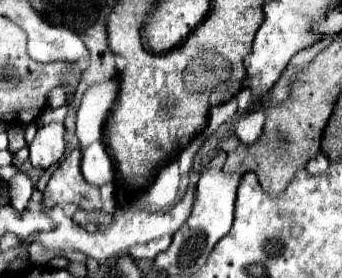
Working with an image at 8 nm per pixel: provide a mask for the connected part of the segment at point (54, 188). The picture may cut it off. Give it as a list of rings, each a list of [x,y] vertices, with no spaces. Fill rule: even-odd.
[[[74,148],[70,152],[70,156],[60,162],[58,170],[52,174],[52,178],[44,190],[44,206],[52,208],[58,204],[78,204],[84,210],[98,210],[100,208],[100,188],[88,184],[80,172],[80,148]]]

